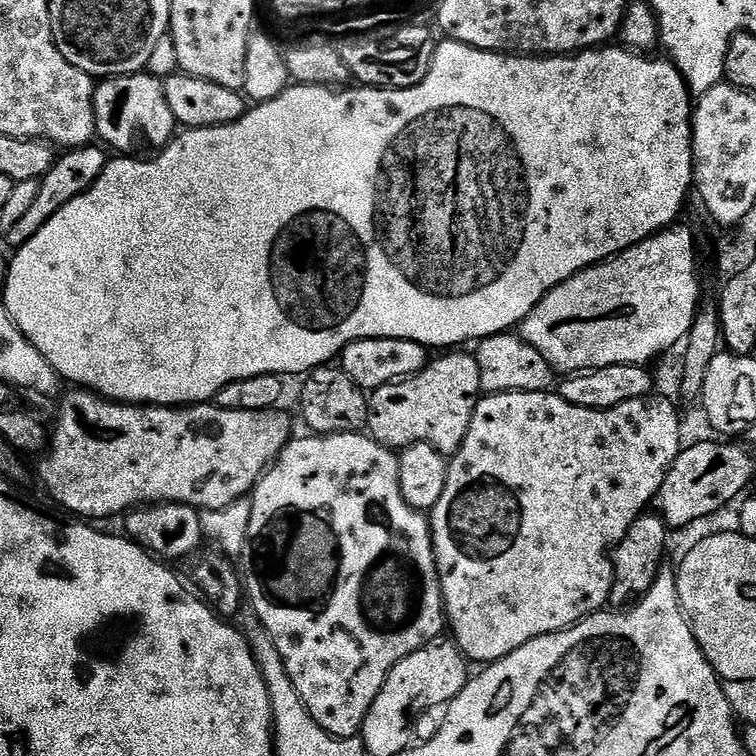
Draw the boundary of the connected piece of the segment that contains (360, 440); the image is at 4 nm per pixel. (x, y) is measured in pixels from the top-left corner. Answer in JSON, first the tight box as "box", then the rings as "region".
{"box":[238,432,445,740],"region":[[[364,432],[307,435],[301,440],[289,440],[288,445],[280,451],[276,463],[265,471],[252,489],[250,526],[246,530],[246,542],[238,558],[238,568],[242,573],[247,603],[250,608],[252,604],[251,611],[270,634],[278,654],[282,654],[286,674],[290,674],[290,682],[294,682],[294,690],[298,690],[306,710],[310,710],[310,718],[314,718],[314,722],[318,722],[318,726],[322,726],[326,734],[335,736],[338,740],[351,740],[361,735],[366,714],[370,706],[374,706],[374,698],[378,698],[390,670],[394,670],[394,666],[402,662],[402,658],[414,654],[414,650],[422,650],[422,646],[426,646],[431,640],[437,640],[445,631],[444,595],[436,569],[429,517],[423,512],[417,512],[402,498],[398,478],[399,455]]]}

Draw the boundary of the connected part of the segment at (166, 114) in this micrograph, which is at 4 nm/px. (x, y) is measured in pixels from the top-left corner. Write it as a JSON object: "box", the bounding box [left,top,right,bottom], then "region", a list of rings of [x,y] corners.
{"box":[92,71,178,154],"region":[[[147,71],[133,72],[130,76],[109,76],[101,79],[96,84],[96,92],[92,96],[94,106],[94,118],[96,119],[96,136],[104,139],[103,143],[109,149],[117,148],[117,153],[128,154],[132,148],[132,139],[141,132],[150,143],[153,149],[159,150],[166,144],[172,143],[178,132],[178,125],[171,112],[170,106],[166,102],[164,85],[157,77],[148,75]]]}

